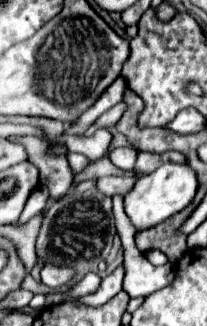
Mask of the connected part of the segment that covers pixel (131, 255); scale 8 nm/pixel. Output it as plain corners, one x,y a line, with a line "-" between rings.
122,196
112,198
112,210
114,210
118,236
122,238
122,244
124,244
124,266
126,266
124,290
132,298
136,298
136,296
148,296
164,288
166,284
170,284
172,282
172,262
156,268
136,248
134,244
136,228
130,224
130,220
126,220
126,214
122,208

